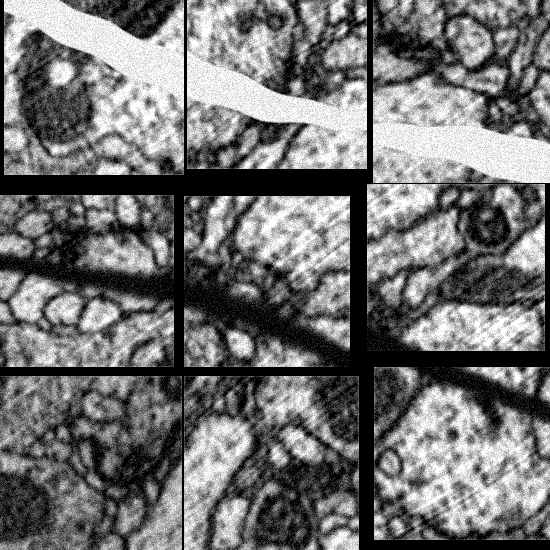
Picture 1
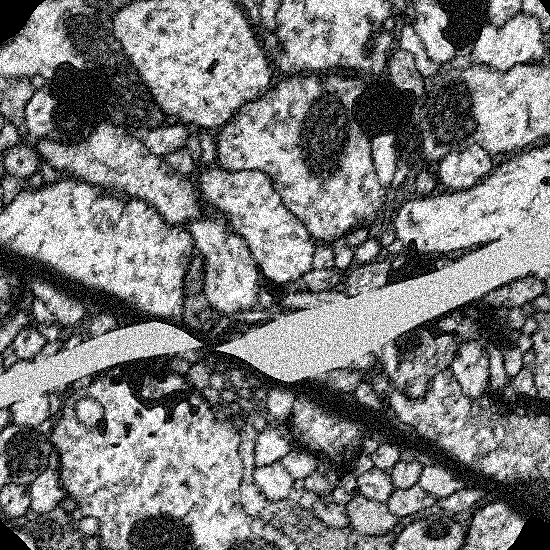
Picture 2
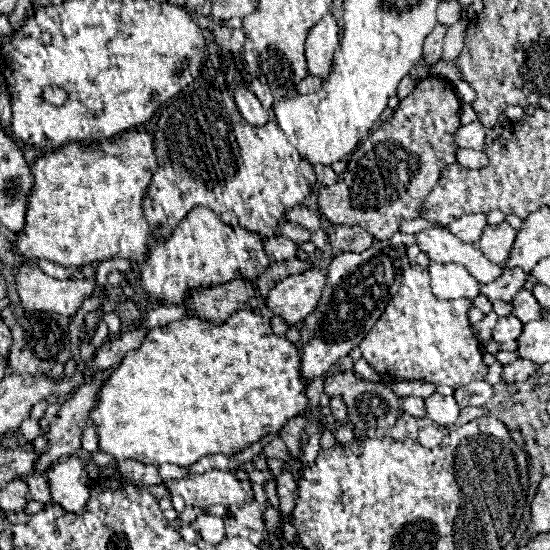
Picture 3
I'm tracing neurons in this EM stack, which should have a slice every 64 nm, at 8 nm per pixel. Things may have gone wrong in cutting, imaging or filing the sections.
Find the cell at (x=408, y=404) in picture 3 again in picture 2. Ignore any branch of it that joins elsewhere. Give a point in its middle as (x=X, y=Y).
(x=272, y=444)

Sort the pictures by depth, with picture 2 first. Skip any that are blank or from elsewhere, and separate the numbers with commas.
2, 1, 3

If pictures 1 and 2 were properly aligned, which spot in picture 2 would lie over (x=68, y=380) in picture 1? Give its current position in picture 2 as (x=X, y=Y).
(x=474, y=425)

